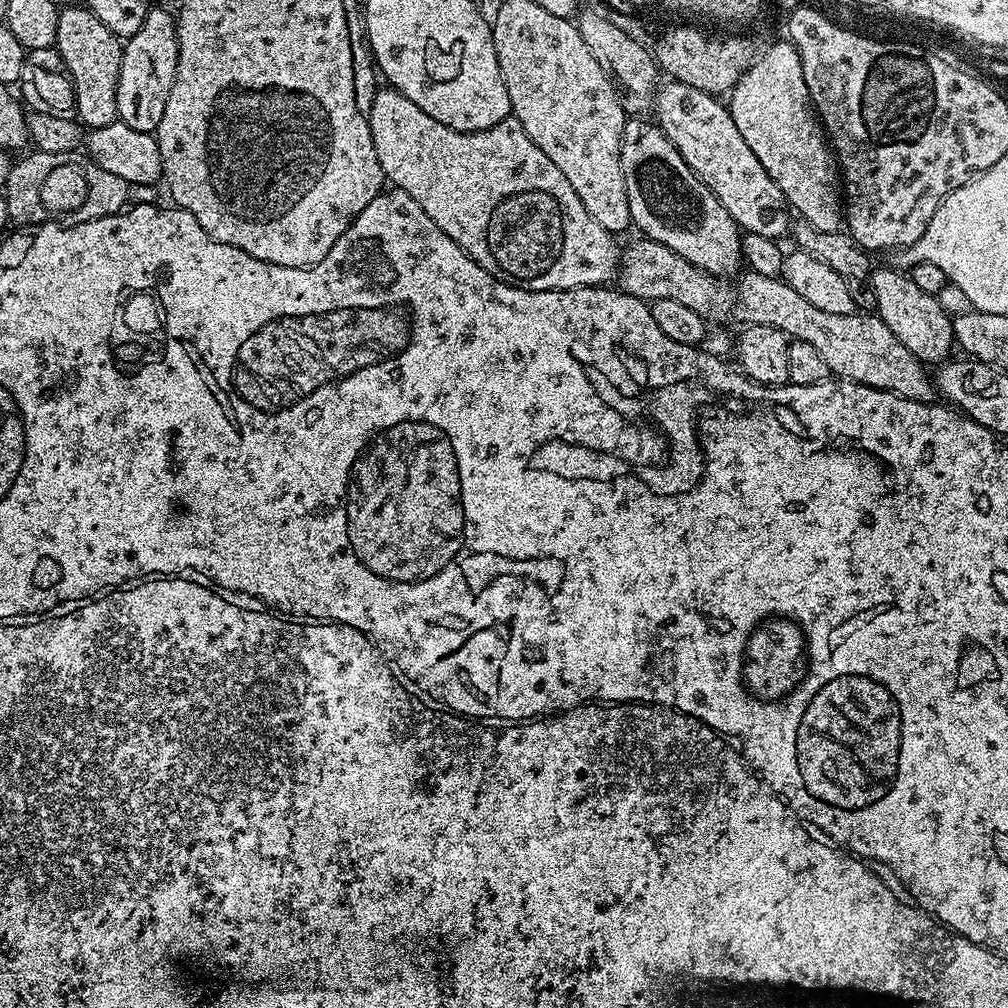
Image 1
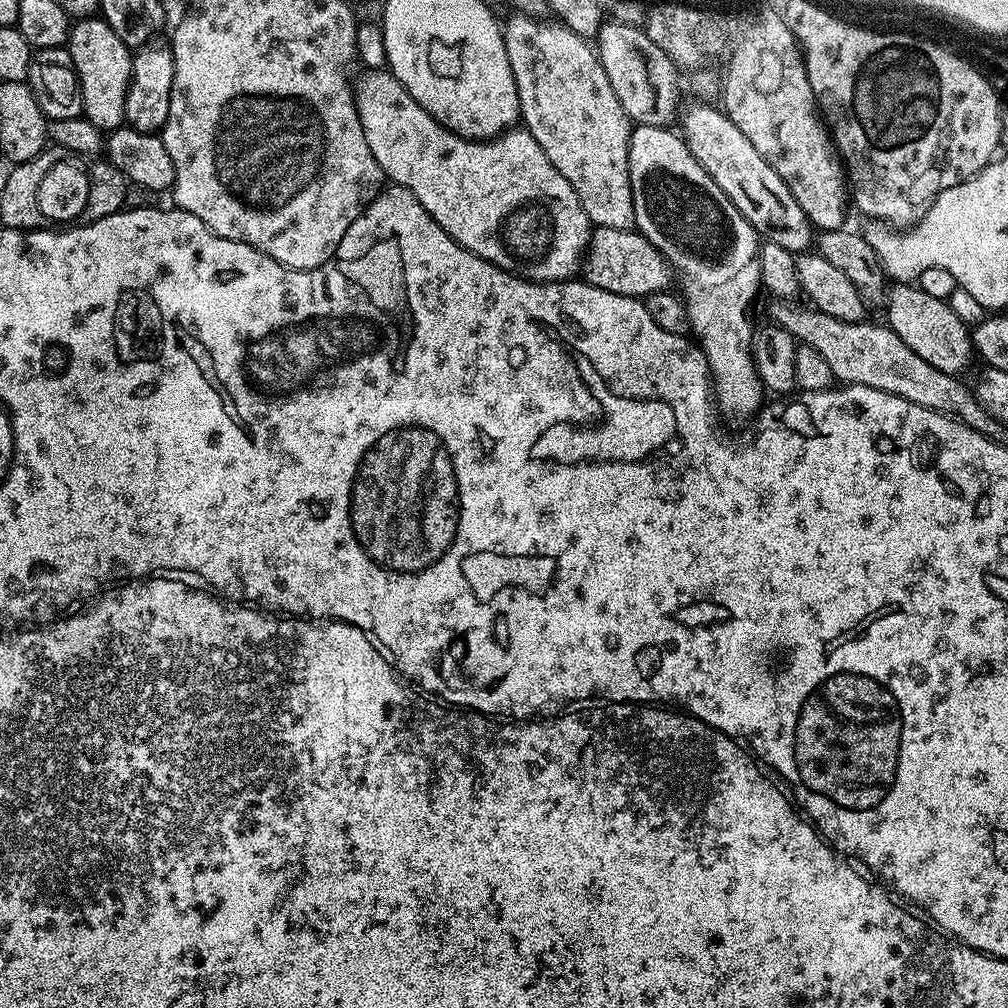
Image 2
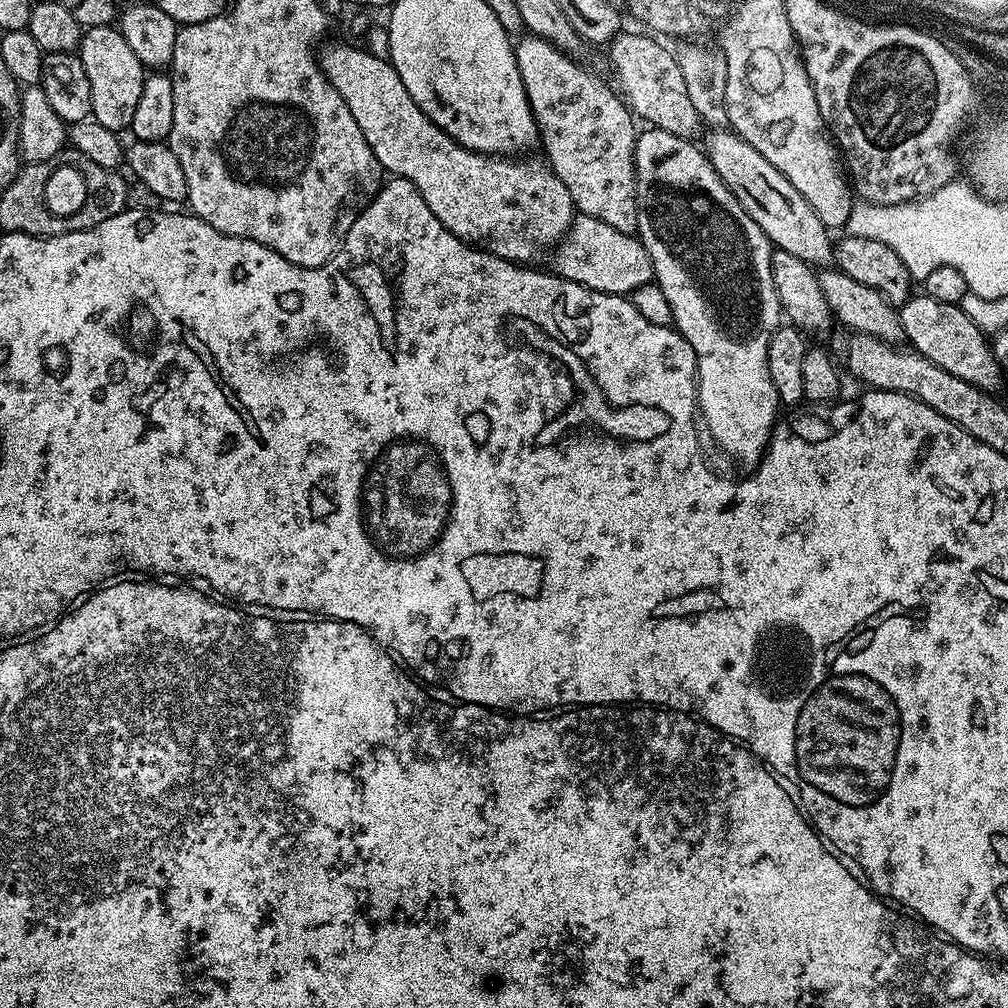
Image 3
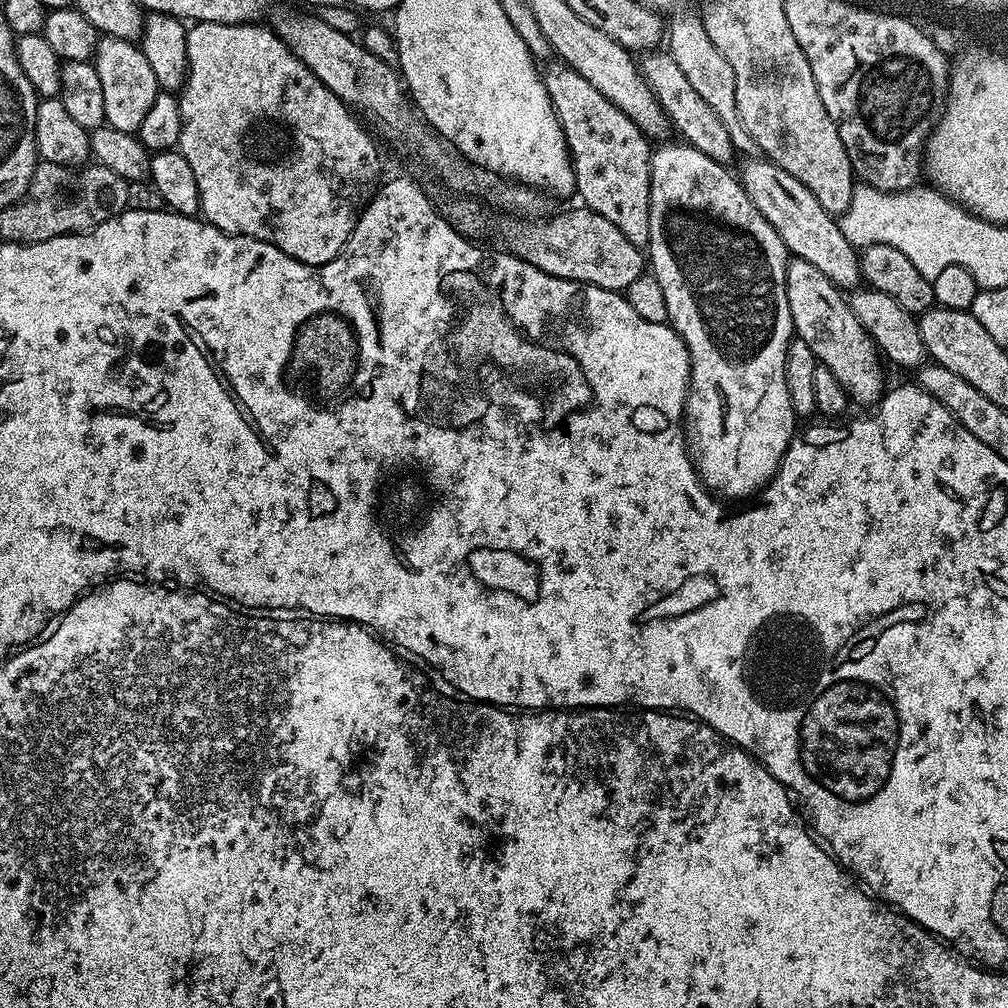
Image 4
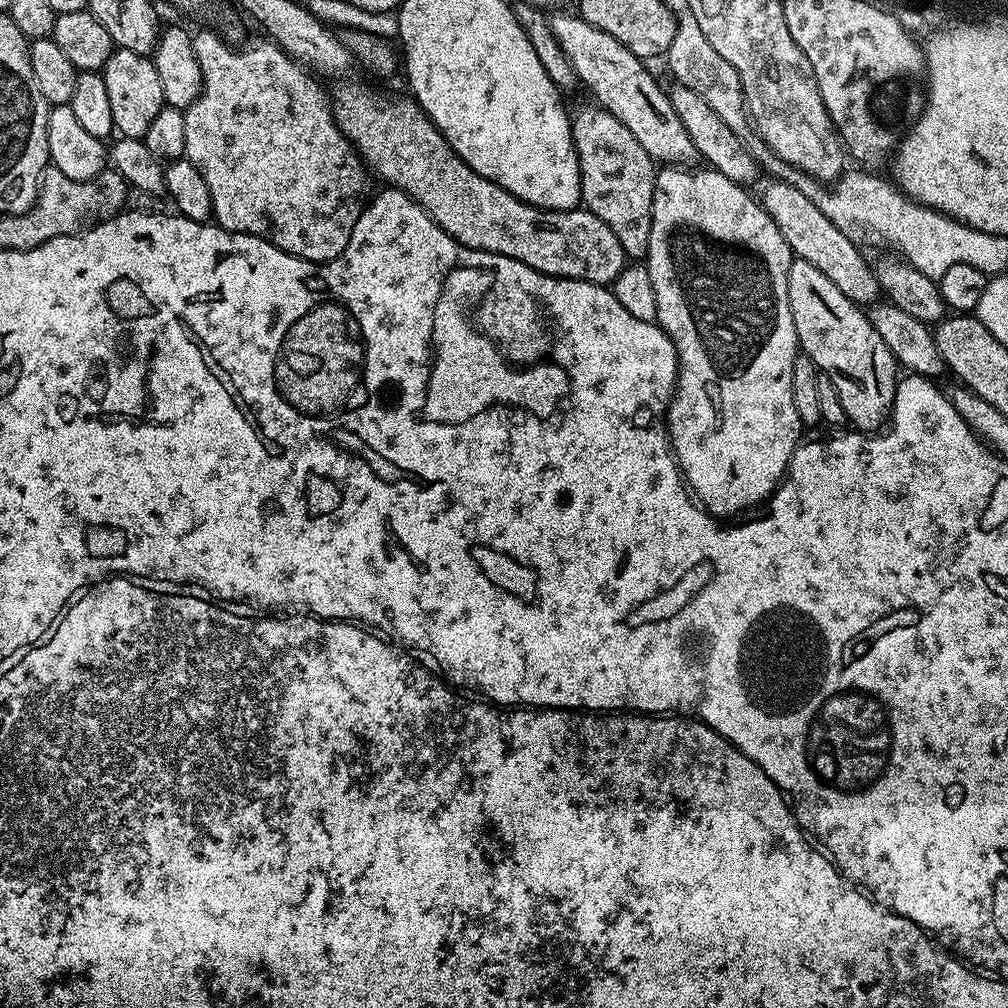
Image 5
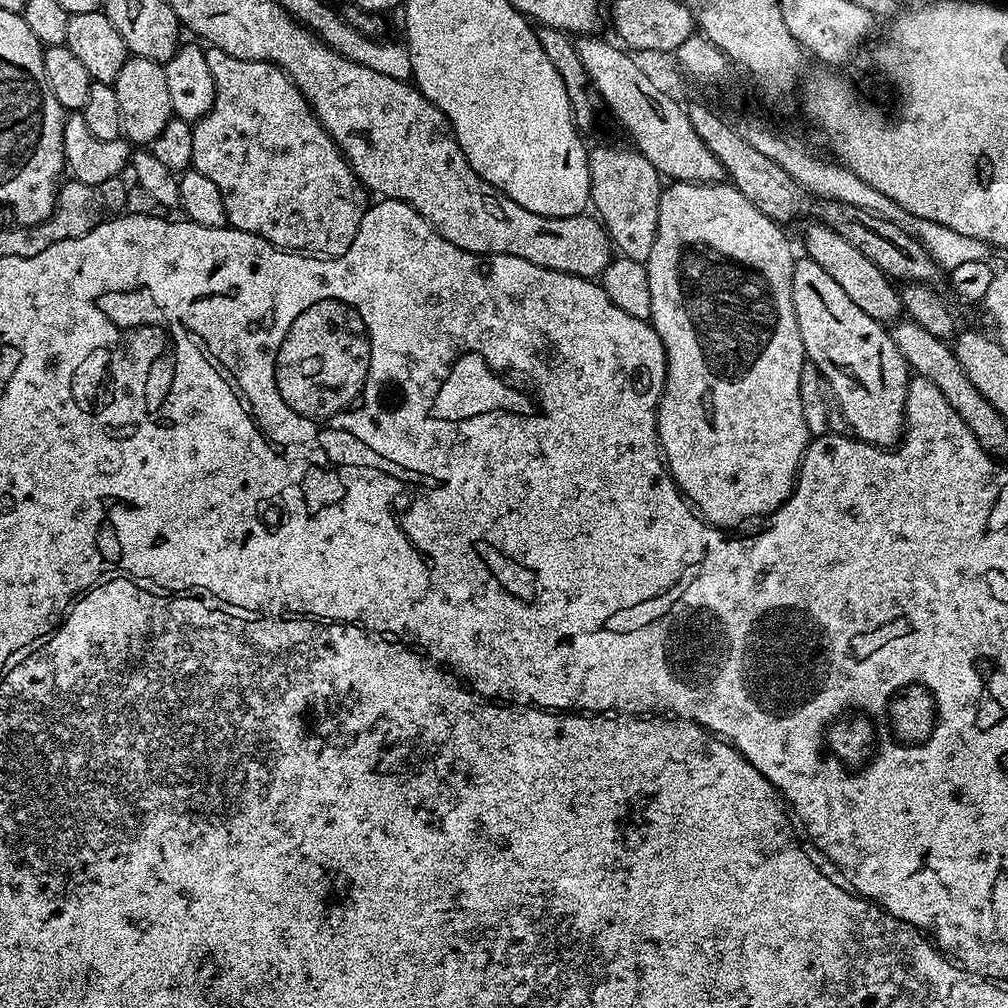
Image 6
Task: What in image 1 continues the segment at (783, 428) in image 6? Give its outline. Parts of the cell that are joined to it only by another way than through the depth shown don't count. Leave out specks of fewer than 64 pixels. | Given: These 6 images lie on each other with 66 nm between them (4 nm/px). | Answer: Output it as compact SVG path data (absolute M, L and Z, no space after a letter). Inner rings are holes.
M636 120L625 123L620 139L620 161L633 225L640 227L647 239L670 246L674 254L682 254L686 262L711 276L735 277L742 268L742 230L726 214L726 206L686 166L664 131L655 123L639 124Z

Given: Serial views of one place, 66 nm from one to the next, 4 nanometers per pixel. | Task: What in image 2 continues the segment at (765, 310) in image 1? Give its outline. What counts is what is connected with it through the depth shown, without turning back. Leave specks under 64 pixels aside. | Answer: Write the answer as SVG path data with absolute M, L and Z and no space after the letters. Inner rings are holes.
M596 228L593 231L582 261L582 276L595 288L637 298L647 298L655 292L663 292L671 285L668 283L674 280L668 259L640 231L609 228ZM784 298L777 299L775 303L772 316L776 320L773 321L786 329L800 344L809 344L814 346L814 350L820 351L830 370L834 370L837 381L870 386L898 398L906 398L906 402L914 402L923 408L946 412L994 441L1005 439L1005 425L998 423L976 401L966 384L959 384L956 376L947 376L942 370L930 366L930 362L918 358L918 354L914 354L914 350L910 350L910 346L906 346L906 342L902 342L902 338L898 338L898 334L894 334L887 323L842 322L838 318L830 318L830 314L822 314L817 308L803 308Z

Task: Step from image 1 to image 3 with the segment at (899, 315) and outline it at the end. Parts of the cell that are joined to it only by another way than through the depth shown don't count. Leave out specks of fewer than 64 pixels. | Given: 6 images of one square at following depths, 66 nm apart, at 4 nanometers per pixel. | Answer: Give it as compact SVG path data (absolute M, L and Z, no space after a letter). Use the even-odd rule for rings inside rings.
M923 294L913 295L911 300L899 305L900 317L907 343L920 356L925 356L934 366L942 366L946 374L954 374L954 378L962 378L962 382L970 382L975 388L992 394L1000 384L1002 369L992 353L989 337L966 314L958 304L938 302Z

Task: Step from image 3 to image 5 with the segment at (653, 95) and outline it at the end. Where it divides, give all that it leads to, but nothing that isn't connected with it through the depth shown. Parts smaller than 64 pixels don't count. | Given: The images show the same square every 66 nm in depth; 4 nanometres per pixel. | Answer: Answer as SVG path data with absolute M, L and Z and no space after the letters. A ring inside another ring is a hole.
M673 83L671 87L668 97L674 106L674 114L682 118L682 126L686 126L690 142L694 142L697 157L701 161L704 159L703 163L713 172L726 174L730 182L752 186L756 175L761 175L762 169L754 158L750 158L750 150L746 150L746 146L738 142L738 134L734 134L734 130L730 130L730 126L726 126L726 122L722 122L722 118L718 118L714 110L710 110L710 105L703 98L698 98L698 94L694 94L694 90L677 83Z

